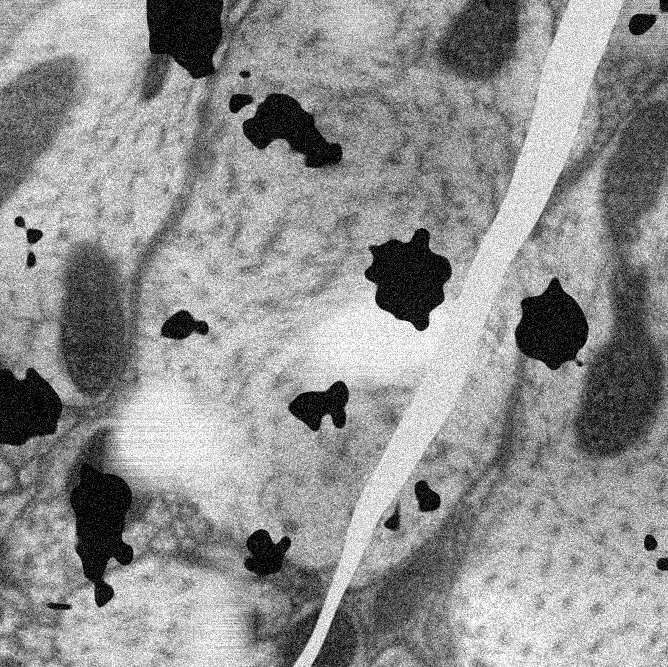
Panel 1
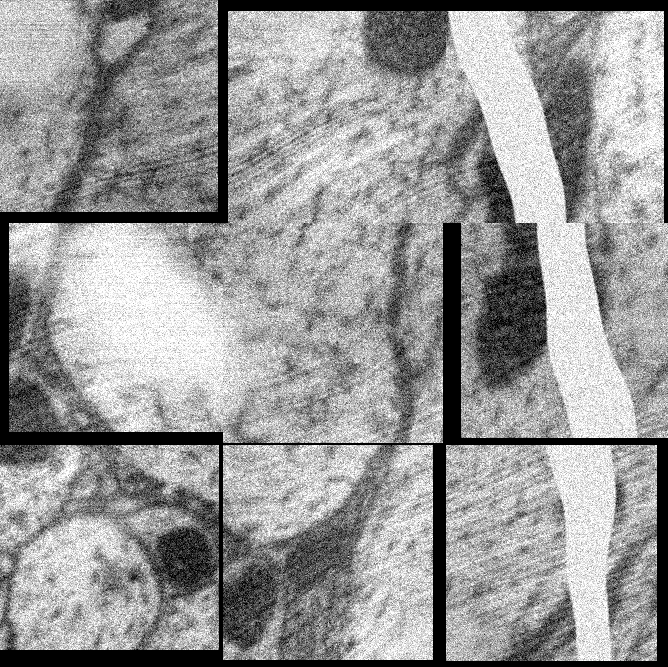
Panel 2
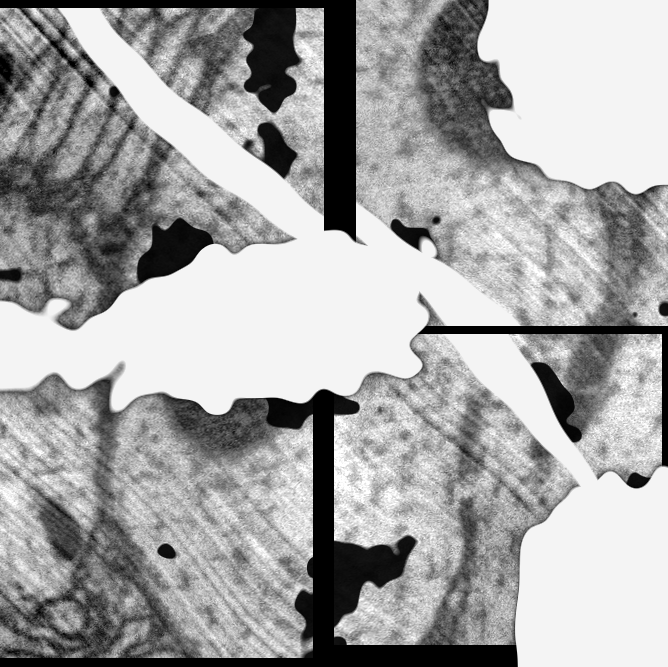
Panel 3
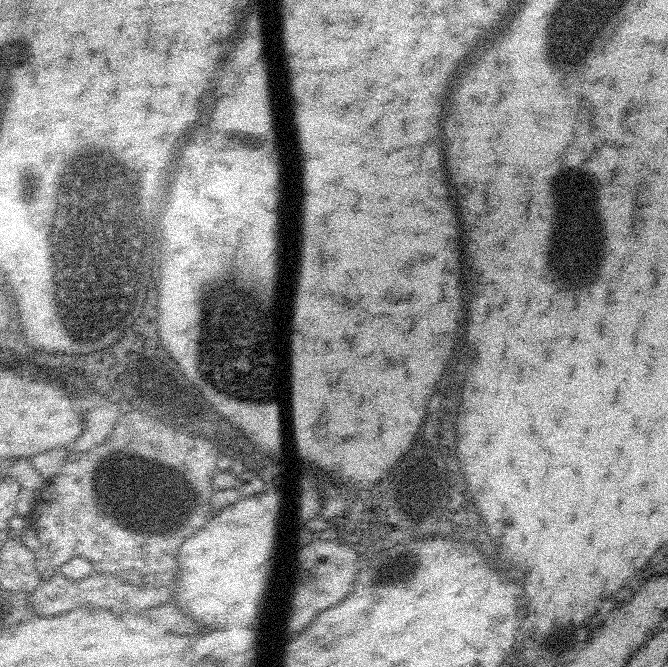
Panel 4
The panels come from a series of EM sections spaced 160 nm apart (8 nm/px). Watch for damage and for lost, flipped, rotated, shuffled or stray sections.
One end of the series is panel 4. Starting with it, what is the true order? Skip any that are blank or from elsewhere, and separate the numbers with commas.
4, 1, 2, 3

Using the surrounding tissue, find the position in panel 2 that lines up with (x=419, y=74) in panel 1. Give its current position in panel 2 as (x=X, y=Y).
(x=361, y=52)

